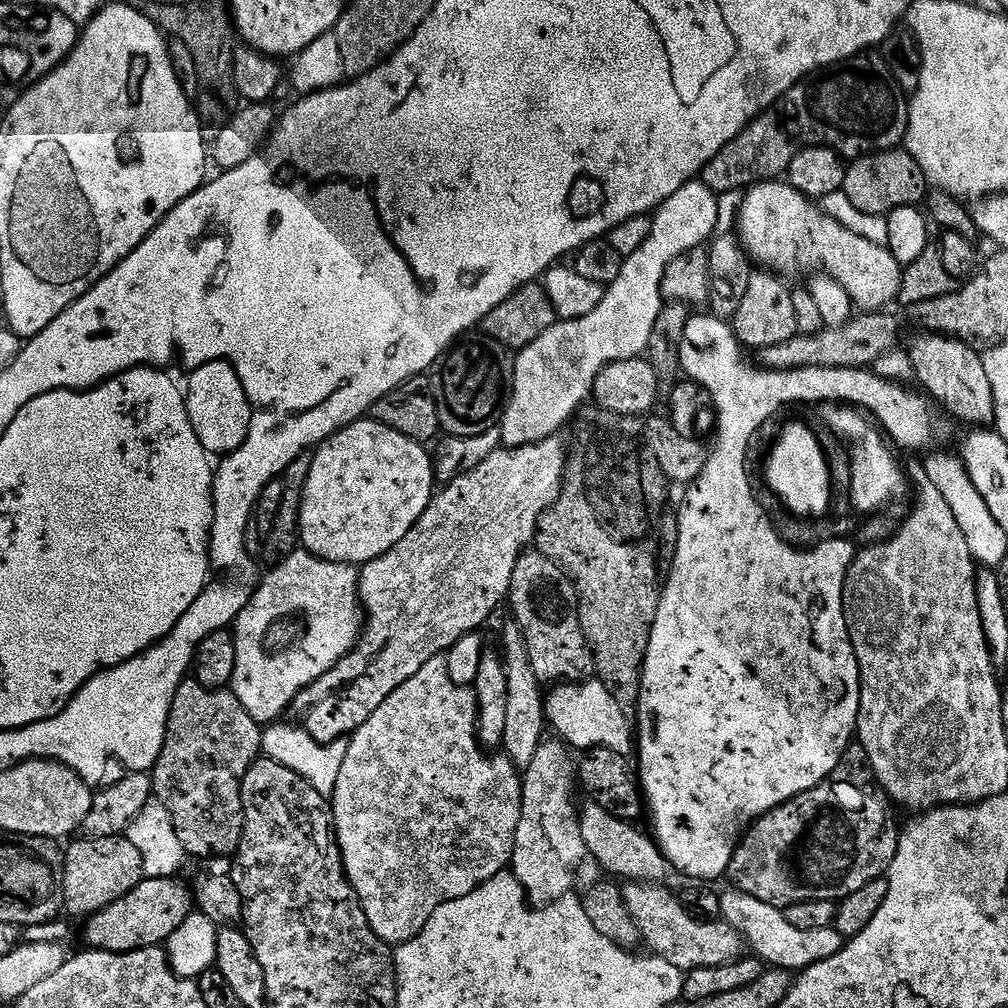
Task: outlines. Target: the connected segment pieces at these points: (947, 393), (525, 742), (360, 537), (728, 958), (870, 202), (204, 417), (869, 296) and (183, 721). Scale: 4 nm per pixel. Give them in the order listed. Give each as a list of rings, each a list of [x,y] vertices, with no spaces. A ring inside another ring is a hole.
[[[920,334],[913,342],[912,348],[907,349],[907,353],[912,363],[915,383],[920,383],[919,387],[937,405],[940,403],[950,415],[962,423],[972,424],[968,426],[973,429],[984,430],[995,425],[994,386],[990,386],[990,378],[986,375],[986,366],[981,353],[975,352],[960,340],[935,334]]]
[[[514,622],[500,632],[500,640],[504,643],[502,659],[506,670],[506,730],[502,745],[503,755],[507,756],[517,769],[523,770],[534,762],[534,754],[545,739],[546,717],[544,715],[545,691],[534,674],[534,666],[530,666],[530,654],[524,641],[522,630]]]
[[[365,418],[335,434],[315,449],[300,503],[300,538],[303,551],[335,564],[363,566],[386,554],[422,518],[434,495],[434,460],[429,449],[398,430]]]
[[[628,882],[623,885],[624,901],[630,910],[630,918],[640,931],[640,939],[646,945],[649,944],[651,951],[662,957],[670,966],[678,966],[682,970],[693,968],[705,968],[706,966],[722,966],[745,955],[746,945],[739,934],[730,925],[723,922],[709,922],[707,920],[696,920],[688,911],[680,905],[679,895],[668,888],[660,888],[656,882]]]
[[[907,150],[875,152],[861,156],[847,165],[848,173],[842,191],[865,214],[887,217],[889,212],[899,208],[915,208],[925,203],[930,191],[928,180],[922,174],[922,166],[914,162]]]
[[[208,364],[208,366],[200,368],[200,370],[198,370],[198,374],[194,376],[194,382],[192,382],[192,390],[190,390],[190,414],[192,414],[192,420],[194,420],[194,424],[196,424],[196,430],[198,430],[198,434],[194,434],[194,438],[196,438],[196,442],[200,444],[200,450],[202,450],[202,454],[204,454],[204,460],[206,460],[206,462],[210,462],[210,466],[214,466],[214,468],[224,468],[224,464],[228,464],[228,460],[232,460],[232,456],[236,456],[236,452],[240,452],[240,448],[244,448],[244,444],[248,444],[248,436],[252,436],[252,406],[250,406],[250,398],[248,398],[248,394],[242,394],[242,388],[240,388],[240,384],[238,384],[238,378],[236,378],[236,374],[234,374],[230,368],[224,372],[224,368],[228,368],[228,366],[226,366],[226,364]],[[234,378],[236,378],[236,382],[230,382],[234,390],[222,390],[222,388],[224,388],[224,384],[228,384],[226,380],[234,380]]]
[[[787,182],[753,184],[747,189],[735,231],[749,260],[761,269],[784,278],[819,270],[825,276],[833,276],[850,294],[853,305],[865,313],[887,309],[887,304],[899,297],[902,266],[894,254],[886,246],[875,245],[842,226]]]
[[[195,678],[185,679],[184,683],[178,686],[178,690],[174,694],[174,702],[170,706],[168,725],[166,726],[166,738],[162,742],[162,750],[158,754],[156,764],[150,770],[150,775],[155,799],[160,800],[162,806],[166,806],[166,810],[170,810],[170,822],[174,822],[174,830],[178,830],[178,839],[182,842],[184,851],[189,857],[197,856],[200,860],[208,860],[211,856],[235,857],[240,845],[240,839],[242,838],[242,830],[244,829],[242,786],[244,785],[244,779],[250,770],[250,766],[261,755],[261,733],[261,725],[256,724],[254,718],[250,718],[250,714],[246,714],[246,710],[242,710],[242,702],[238,702],[238,698],[230,690],[207,688],[199,684]]]

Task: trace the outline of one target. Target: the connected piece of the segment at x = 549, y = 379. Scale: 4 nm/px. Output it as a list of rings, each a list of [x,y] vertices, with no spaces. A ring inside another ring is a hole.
[[[693,178],[689,180],[687,184],[683,184],[683,186],[674,194],[670,194],[670,198],[666,198],[661,202],[659,208],[655,209],[654,215],[652,216],[650,238],[646,238],[645,244],[638,250],[634,250],[634,254],[624,257],[622,274],[618,274],[618,278],[613,284],[607,285],[602,302],[598,302],[598,306],[594,310],[590,310],[590,314],[586,314],[586,318],[578,318],[577,320],[560,320],[555,326],[553,326],[553,328],[546,330],[546,334],[542,334],[542,338],[530,342],[530,346],[519,349],[518,355],[515,357],[516,369],[514,370],[514,378],[512,379],[512,395],[508,398],[508,409],[504,411],[504,418],[498,425],[503,447],[521,448],[527,444],[536,444],[539,440],[546,439],[547,436],[557,435],[557,433],[561,431],[559,428],[562,427],[564,423],[567,425],[569,421],[579,413],[585,401],[591,397],[594,382],[598,378],[598,374],[604,367],[606,367],[606,365],[613,364],[614,362],[622,362],[623,360],[635,360],[643,357],[645,353],[647,353],[648,343],[650,342],[650,333],[654,330],[654,322],[658,322],[660,309],[663,308],[666,303],[664,295],[660,293],[662,290],[662,274],[666,270],[666,266],[670,266],[670,262],[674,262],[674,258],[678,258],[687,252],[692,252],[695,248],[707,245],[709,241],[713,239],[716,231],[716,223],[718,222],[719,202],[717,197],[717,193],[708,189],[708,187],[706,187],[699,179]]]

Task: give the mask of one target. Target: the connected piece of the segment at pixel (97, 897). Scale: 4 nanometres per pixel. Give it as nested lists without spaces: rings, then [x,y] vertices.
[[[127,835],[76,839],[71,841],[73,844],[64,852],[63,911],[69,912],[69,917],[87,918],[130,894],[130,890],[134,890],[134,886],[145,879],[145,874],[142,870],[142,857]]]

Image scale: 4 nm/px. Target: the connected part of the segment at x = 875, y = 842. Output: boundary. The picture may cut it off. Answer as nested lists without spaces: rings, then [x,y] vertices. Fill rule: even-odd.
[[[853,742],[848,745],[848,749],[842,754],[840,765],[824,781],[818,786],[790,798],[774,810],[770,810],[766,815],[755,821],[752,827],[741,836],[726,873],[727,879],[732,879],[731,887],[735,891],[744,892],[750,898],[758,898],[758,902],[766,902],[770,906],[781,910],[794,906],[798,902],[810,902],[811,900],[842,901],[850,894],[854,894],[854,890],[862,890],[862,886],[870,886],[870,882],[881,879],[887,873],[890,862],[894,862],[894,854],[898,850],[898,842],[900,841],[900,832],[898,831],[898,824],[896,828],[895,818],[892,817],[891,807],[893,808],[893,805],[890,803],[888,793],[876,781],[876,775],[870,766],[870,758],[866,754],[866,750],[859,742]]]

